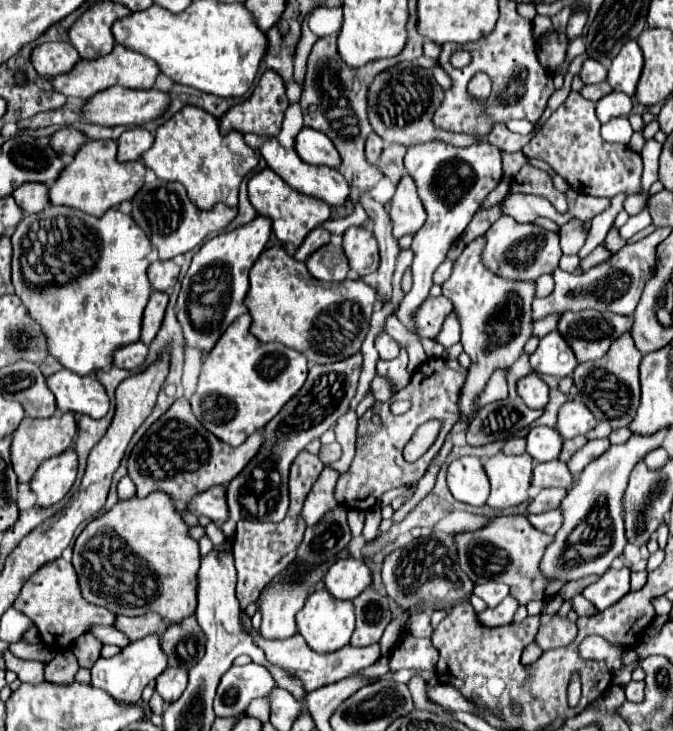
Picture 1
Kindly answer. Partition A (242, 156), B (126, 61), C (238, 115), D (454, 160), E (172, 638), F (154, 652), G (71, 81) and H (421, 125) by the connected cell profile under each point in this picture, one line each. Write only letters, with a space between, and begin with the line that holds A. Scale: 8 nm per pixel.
A
B G
C
D
E
F
H

